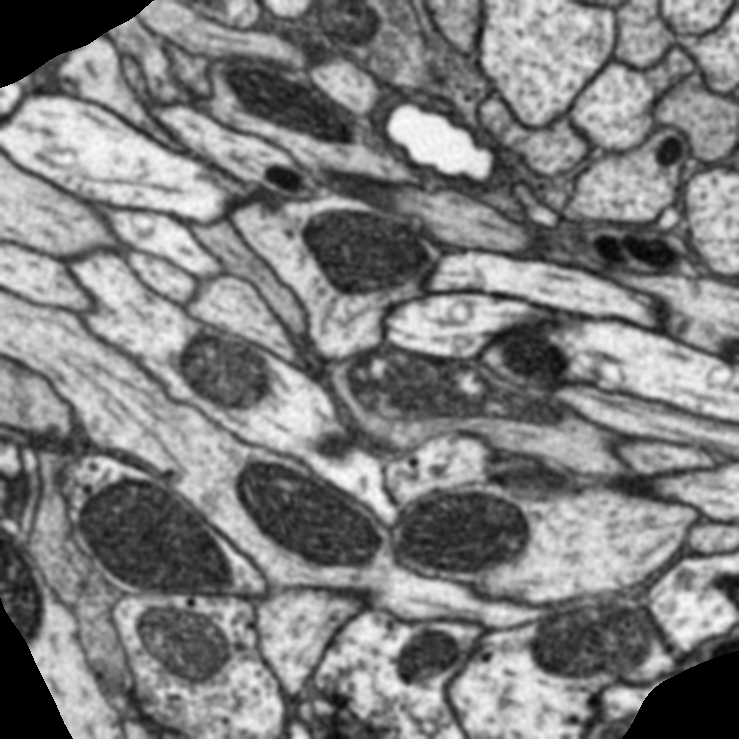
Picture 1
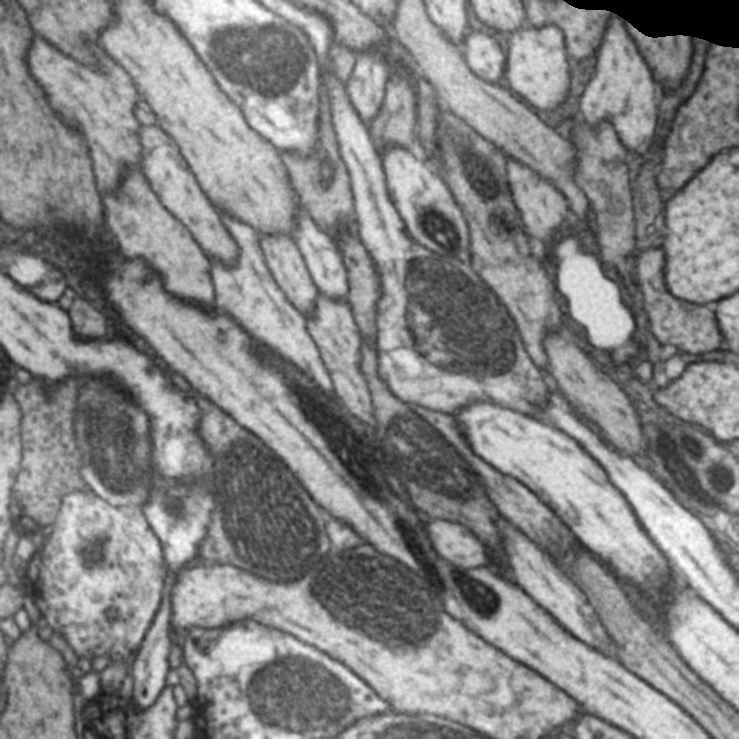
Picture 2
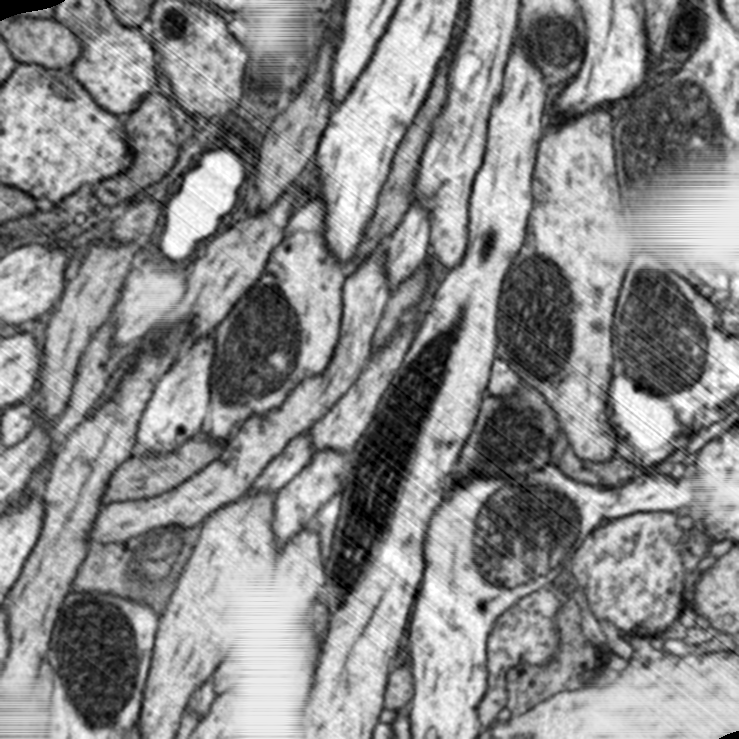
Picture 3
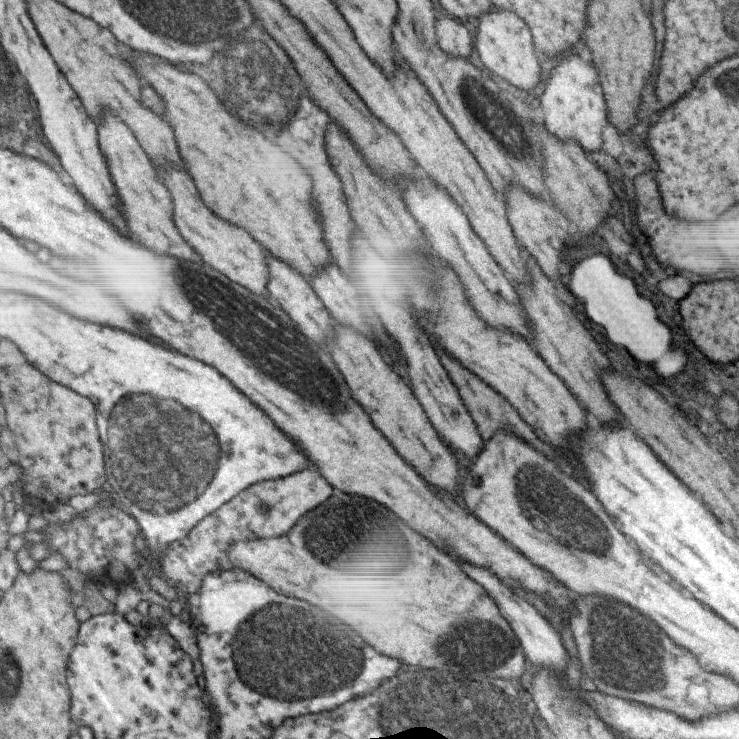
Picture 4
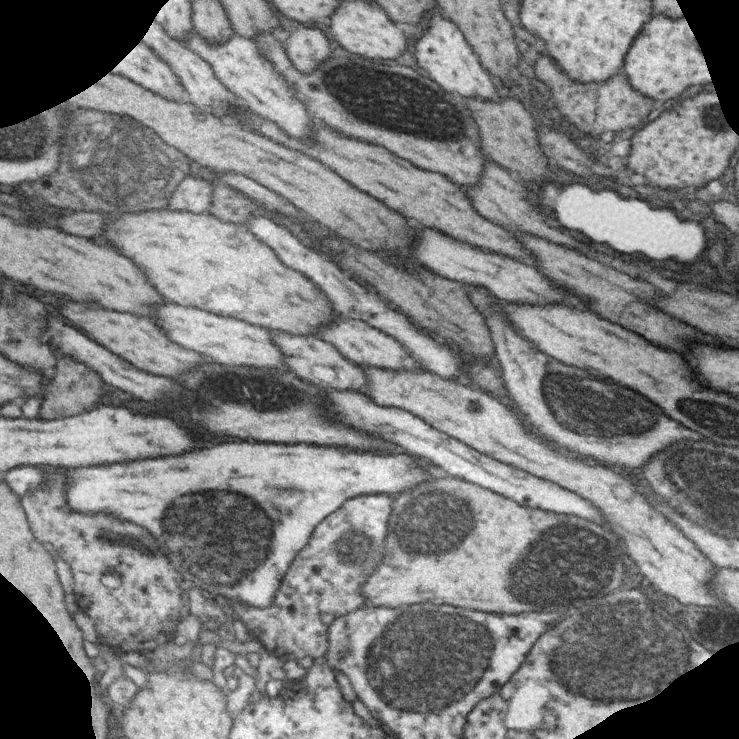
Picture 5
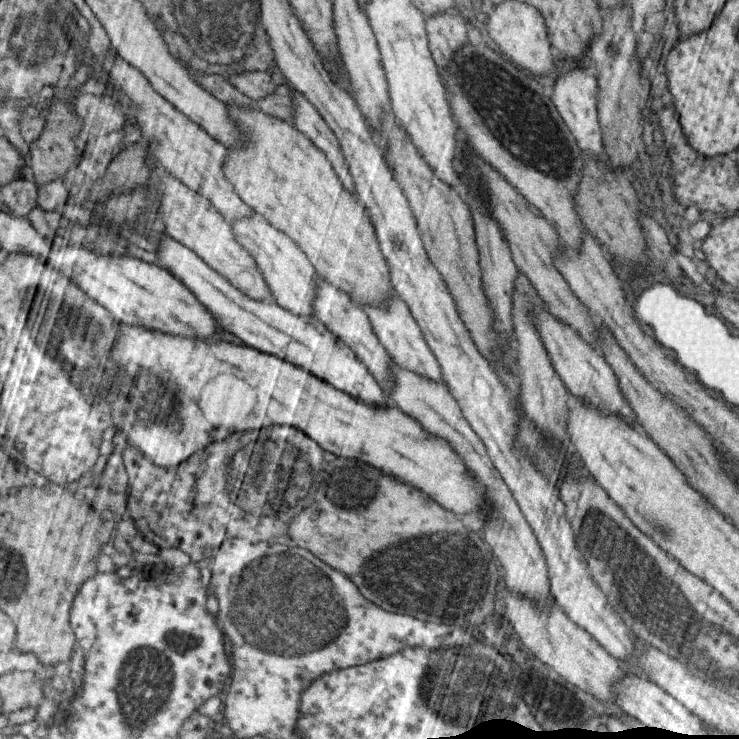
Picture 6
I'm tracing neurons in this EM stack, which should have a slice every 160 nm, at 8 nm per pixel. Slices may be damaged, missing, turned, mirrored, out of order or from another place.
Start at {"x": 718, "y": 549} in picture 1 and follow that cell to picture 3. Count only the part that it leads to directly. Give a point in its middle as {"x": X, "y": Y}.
{"x": 552, "y": 24}

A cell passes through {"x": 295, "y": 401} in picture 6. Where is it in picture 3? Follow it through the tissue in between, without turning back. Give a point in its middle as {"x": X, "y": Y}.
{"x": 493, "y": 540}

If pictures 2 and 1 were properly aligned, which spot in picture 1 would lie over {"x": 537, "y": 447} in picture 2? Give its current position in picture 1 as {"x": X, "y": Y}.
{"x": 504, "y": 317}

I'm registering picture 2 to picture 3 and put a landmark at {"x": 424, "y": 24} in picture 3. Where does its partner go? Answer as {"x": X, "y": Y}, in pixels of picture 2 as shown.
{"x": 684, "y": 615}

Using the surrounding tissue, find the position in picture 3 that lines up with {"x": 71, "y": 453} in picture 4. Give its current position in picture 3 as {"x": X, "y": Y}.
{"x": 553, "y": 619}

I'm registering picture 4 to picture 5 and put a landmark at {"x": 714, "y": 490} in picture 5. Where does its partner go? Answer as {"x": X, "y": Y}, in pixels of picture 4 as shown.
{"x": 622, "y": 633}

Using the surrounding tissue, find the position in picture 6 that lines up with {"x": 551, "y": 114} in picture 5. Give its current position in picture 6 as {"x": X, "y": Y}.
{"x": 636, "y": 170}

